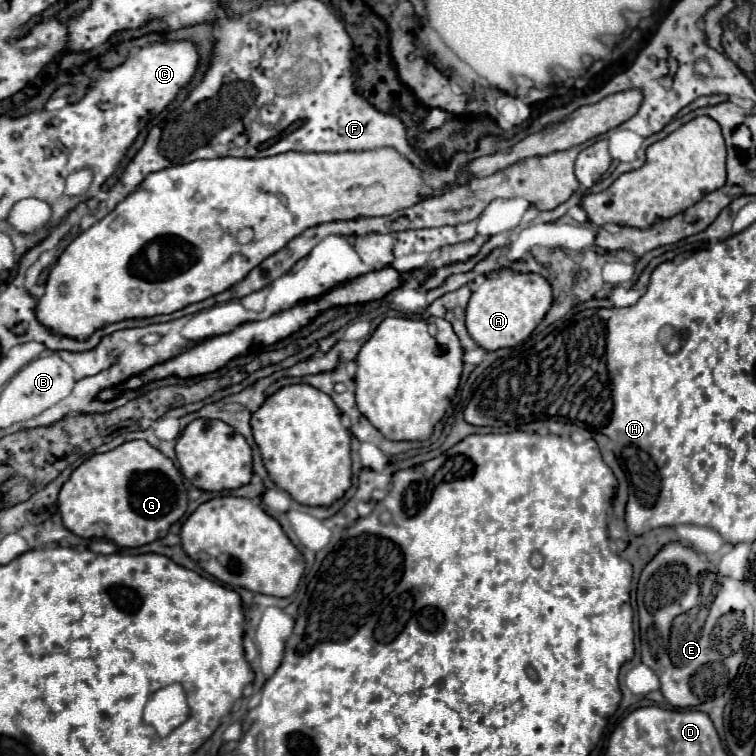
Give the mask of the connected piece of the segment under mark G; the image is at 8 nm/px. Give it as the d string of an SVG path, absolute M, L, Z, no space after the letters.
M128 441L108 453L92 455L64 483L58 497L58 511L64 527L82 539L108 539L120 547L140 547L168 535L170 527L186 515L188 491L174 461L152 447L148 441Z

